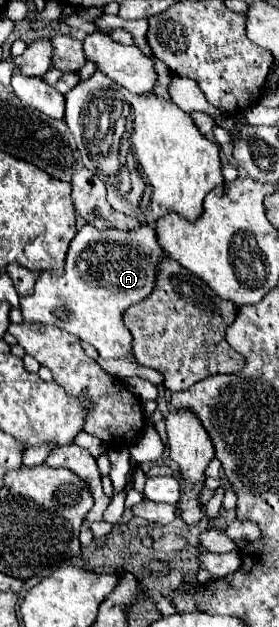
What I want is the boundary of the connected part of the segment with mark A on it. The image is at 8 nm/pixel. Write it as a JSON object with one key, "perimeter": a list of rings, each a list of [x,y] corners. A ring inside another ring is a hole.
{"perimeter":[[[85,224],[71,240],[63,276],[41,272],[31,296],[21,296],[21,312],[27,322],[57,326],[91,344],[101,358],[133,358],[133,336],[123,324],[123,312],[143,302],[155,286],[157,264],[167,254],[149,224],[135,230],[99,230]]]}

